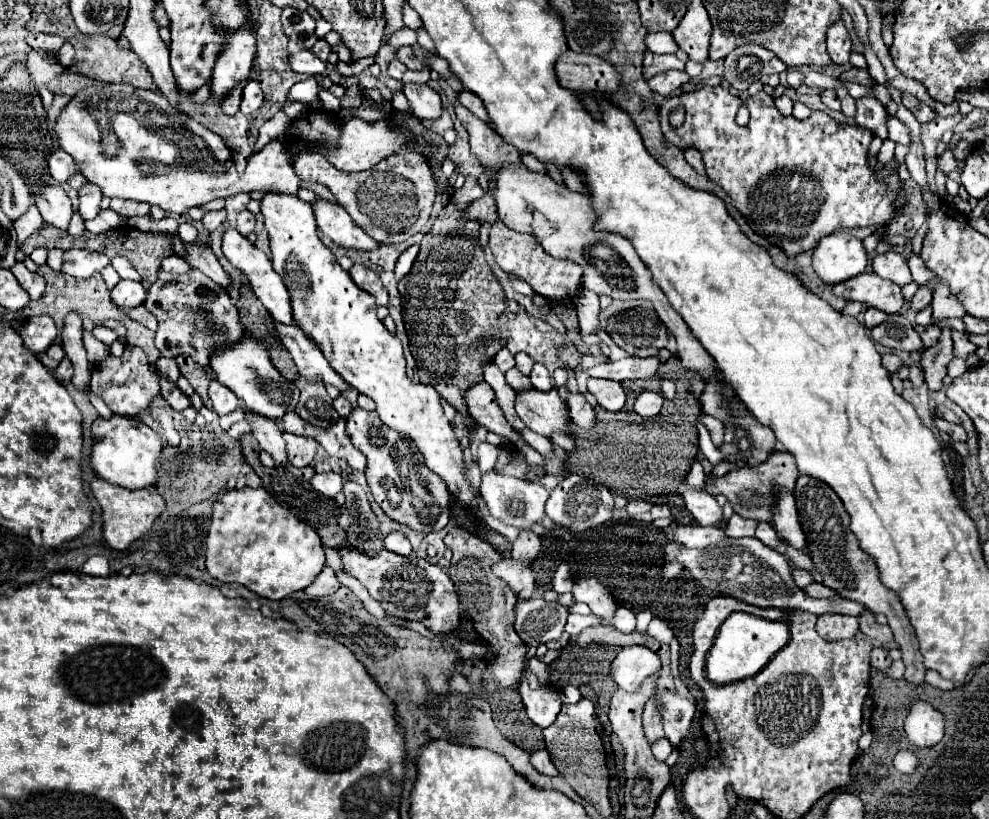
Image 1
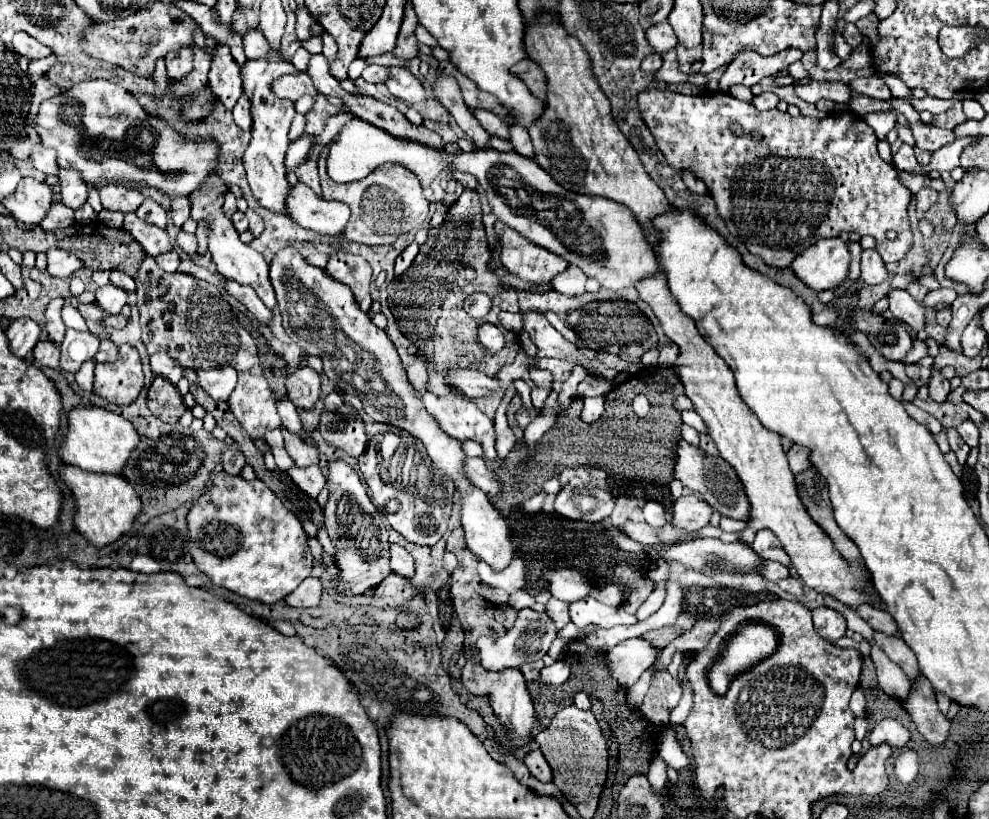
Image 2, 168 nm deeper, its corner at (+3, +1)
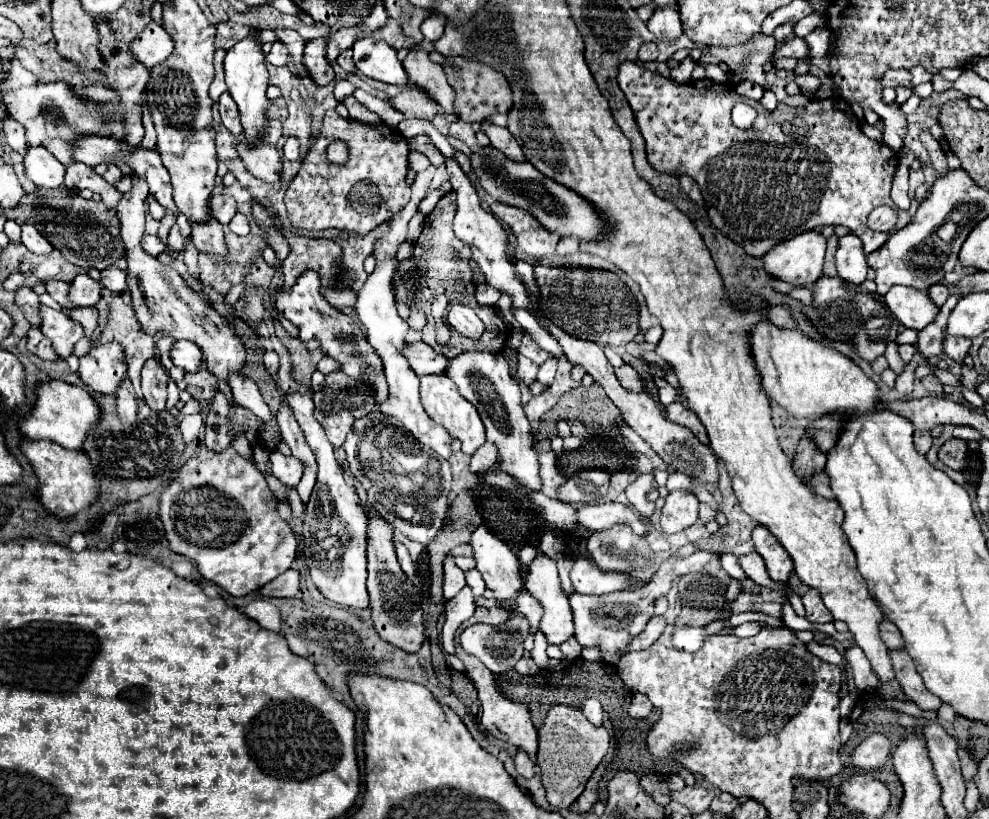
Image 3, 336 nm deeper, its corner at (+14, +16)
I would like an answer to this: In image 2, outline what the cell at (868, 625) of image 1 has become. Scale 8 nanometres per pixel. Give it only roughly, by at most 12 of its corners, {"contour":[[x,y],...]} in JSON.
{"contour":[[875,633],[875,643],[911,685],[919,677],[915,653],[899,637]]}

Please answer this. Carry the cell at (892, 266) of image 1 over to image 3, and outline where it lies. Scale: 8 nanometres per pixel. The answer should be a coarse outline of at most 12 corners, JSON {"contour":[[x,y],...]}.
{"contour":[[856,234],[840,238],[838,276],[850,284],[866,280],[866,256]]}

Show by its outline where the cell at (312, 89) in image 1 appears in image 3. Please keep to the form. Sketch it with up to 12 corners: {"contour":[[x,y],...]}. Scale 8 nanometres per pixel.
{"contour":[[364,36],[352,46],[360,74],[396,86],[408,82],[396,50]]}

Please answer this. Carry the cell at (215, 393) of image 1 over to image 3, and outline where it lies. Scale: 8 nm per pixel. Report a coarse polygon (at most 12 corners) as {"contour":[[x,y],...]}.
{"contour":[[190,340],[172,346],[172,362],[194,374],[202,368],[202,352]]}

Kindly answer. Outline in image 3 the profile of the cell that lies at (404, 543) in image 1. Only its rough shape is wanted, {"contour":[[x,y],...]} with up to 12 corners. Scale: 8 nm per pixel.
{"contour":[[396,542],[396,556],[406,576],[414,576],[414,564],[406,546]]}

